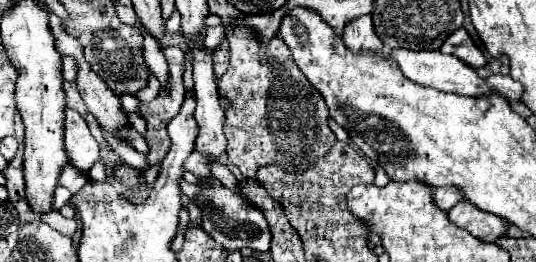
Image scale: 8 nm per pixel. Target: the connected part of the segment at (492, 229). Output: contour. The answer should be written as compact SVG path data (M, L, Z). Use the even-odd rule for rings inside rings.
M466 200L456 204L456 208L448 212L448 216L456 226L466 228L470 234L474 234L476 238L484 242L496 242L500 236L506 236L508 226L510 226L508 220L488 214Z

